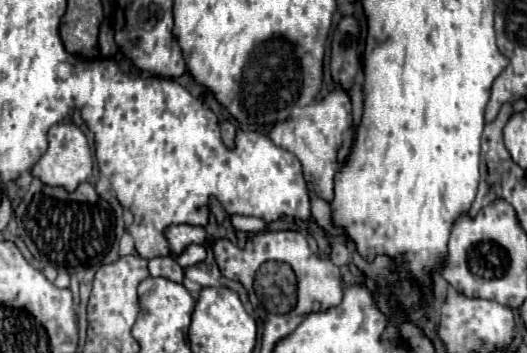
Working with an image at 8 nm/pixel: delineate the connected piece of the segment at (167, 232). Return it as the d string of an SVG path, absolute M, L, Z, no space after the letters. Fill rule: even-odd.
M170 225L168 229L164 229L164 237L170 245L172 255L180 255L188 245L196 243L196 245L204 245L206 243L206 231L204 227L196 227L196 225Z

